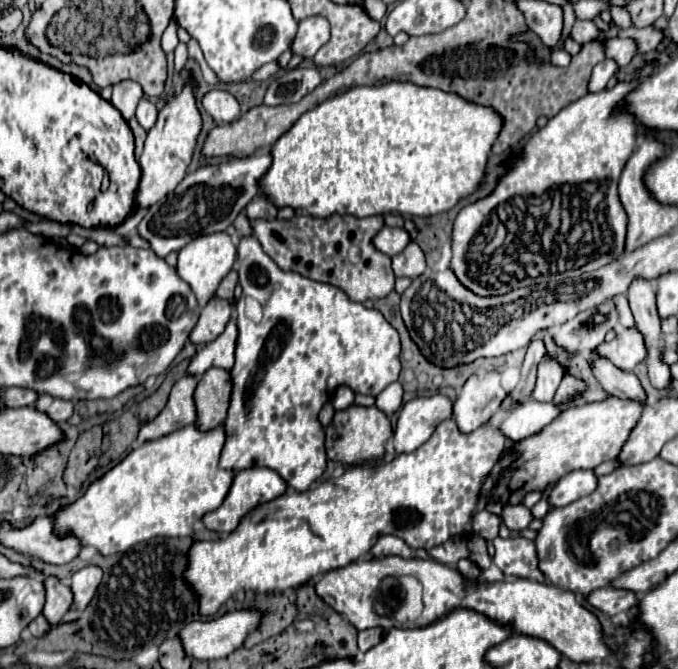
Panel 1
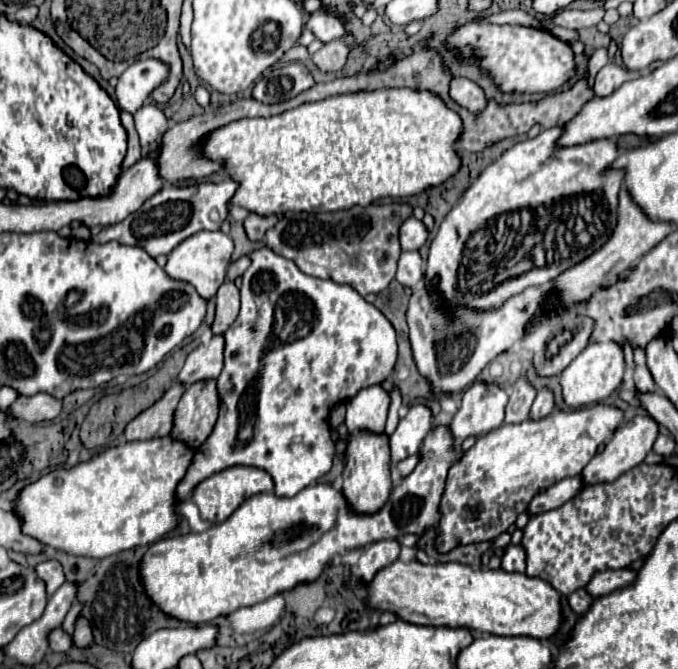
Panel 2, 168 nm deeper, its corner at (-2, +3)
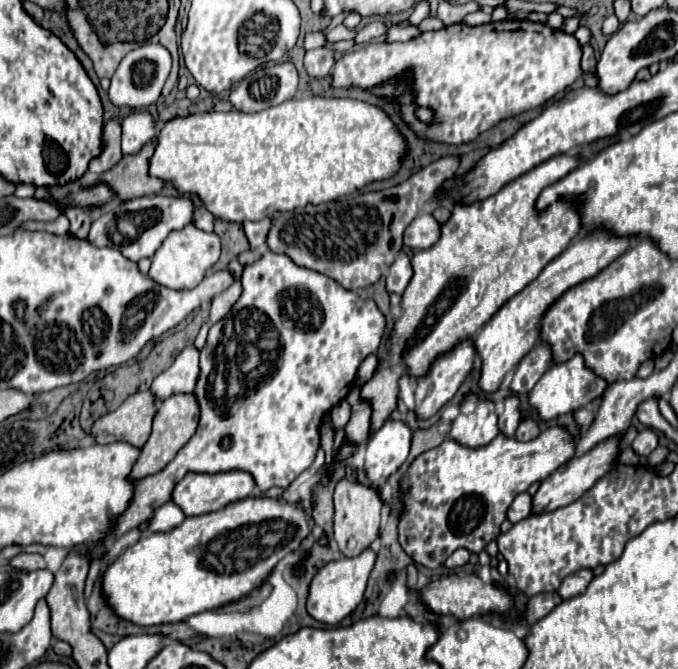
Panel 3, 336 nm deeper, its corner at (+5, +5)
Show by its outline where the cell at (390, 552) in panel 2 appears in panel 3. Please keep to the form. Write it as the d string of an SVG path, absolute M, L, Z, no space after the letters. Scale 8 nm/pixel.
M368 548L356 558L340 558L336 562L324 564L310 582L308 600L306 600L308 614L322 624L338 624L340 620L344 620L362 602L366 580L370 576L374 560L376 560L376 552Z

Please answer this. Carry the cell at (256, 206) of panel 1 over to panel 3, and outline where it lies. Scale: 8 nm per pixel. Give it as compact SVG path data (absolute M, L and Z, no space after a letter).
M264 218L258 222L244 222L244 232L246 232L246 238L248 238L252 248L260 248L266 244L270 224L272 224L270 218Z

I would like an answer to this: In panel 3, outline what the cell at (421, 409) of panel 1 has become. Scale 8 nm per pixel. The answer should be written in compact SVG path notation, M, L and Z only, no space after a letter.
M388 420L366 444L364 474L370 482L392 476L408 458L412 432L404 422Z

